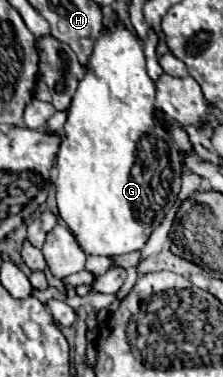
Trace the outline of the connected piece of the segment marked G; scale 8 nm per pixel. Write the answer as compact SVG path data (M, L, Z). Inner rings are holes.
M111 17L109 27L101 29L95 39L85 75L67 109L63 141L57 153L57 171L59 217L69 225L81 249L89 255L111 257L141 249L181 189L179 147L175 147L169 131L155 121L155 83L145 69L143 45L117 17Z

